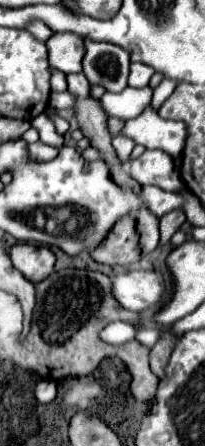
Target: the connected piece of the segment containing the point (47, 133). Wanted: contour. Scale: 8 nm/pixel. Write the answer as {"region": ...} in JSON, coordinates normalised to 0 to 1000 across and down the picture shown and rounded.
{"region":[[[200,256],[161,269],[161,287],[180,287],[200,318],[220,318],[239,327],[278,327],[278,332],[307,327],[307,305],[268,291],[268,278],[220,256]]]}

